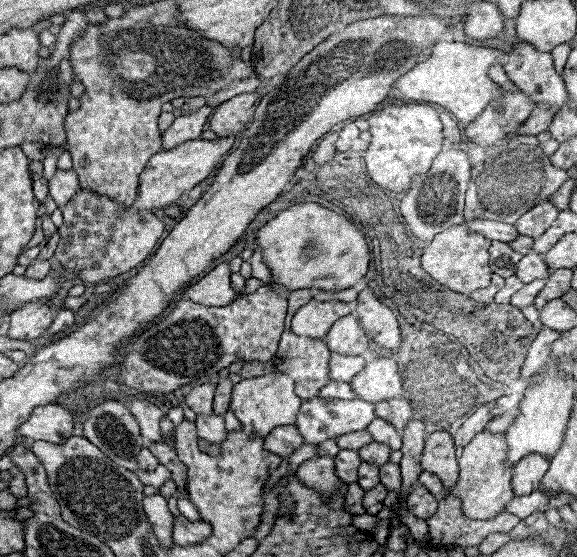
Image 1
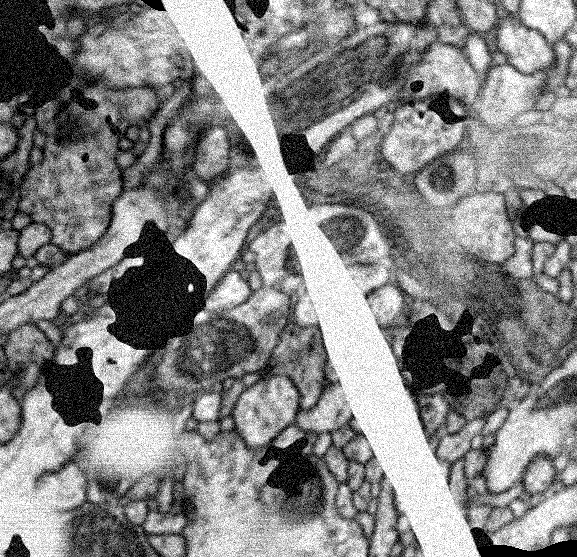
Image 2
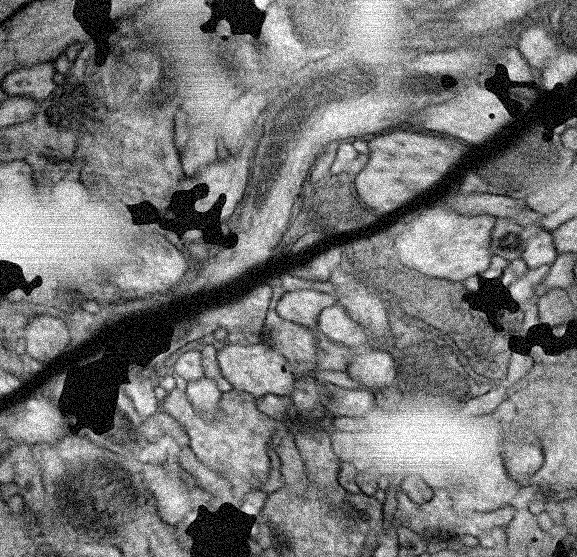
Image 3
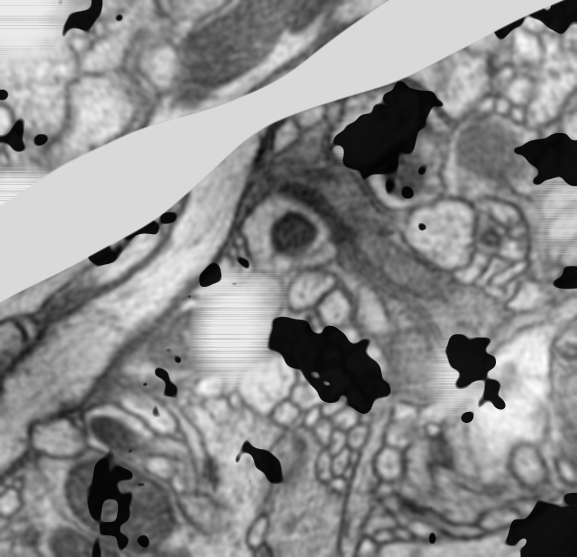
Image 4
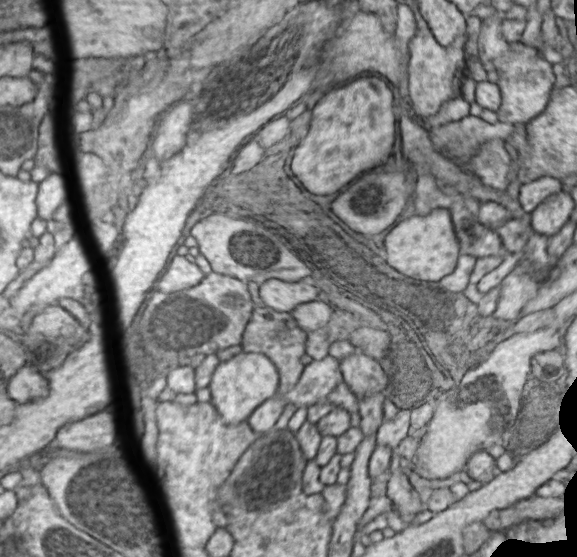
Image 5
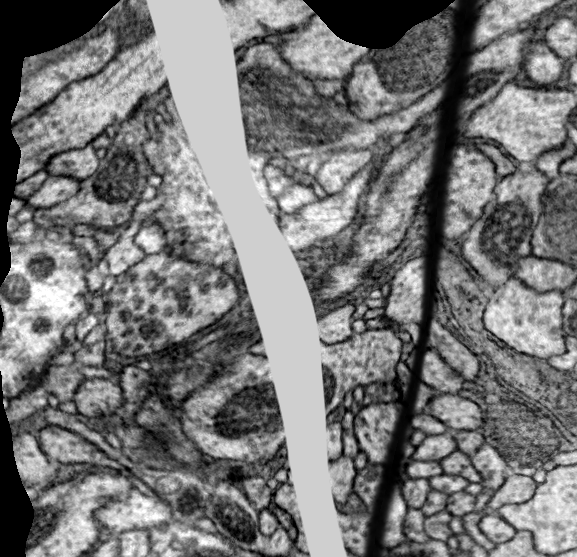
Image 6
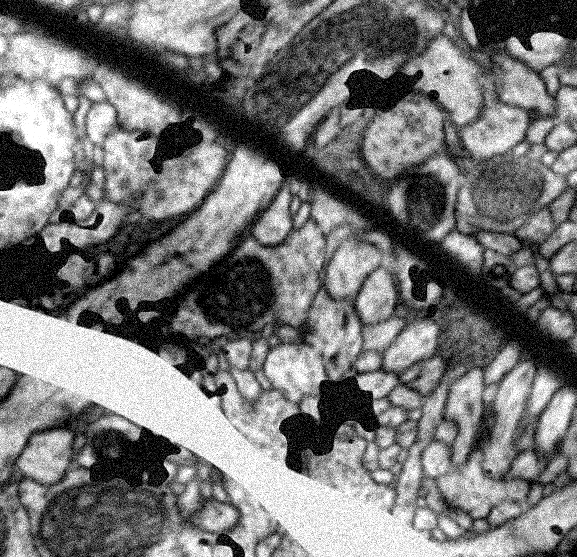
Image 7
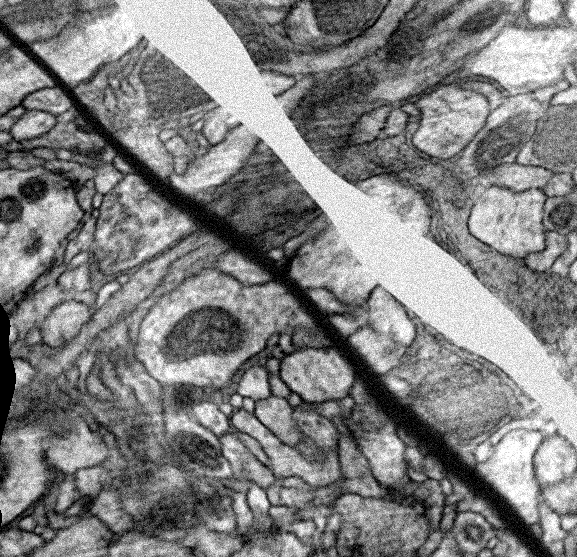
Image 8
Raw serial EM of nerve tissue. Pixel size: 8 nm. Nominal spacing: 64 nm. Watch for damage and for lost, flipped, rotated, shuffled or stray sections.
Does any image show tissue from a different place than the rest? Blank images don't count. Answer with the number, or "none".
none

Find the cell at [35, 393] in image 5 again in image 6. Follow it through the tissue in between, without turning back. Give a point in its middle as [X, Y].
[66, 447]

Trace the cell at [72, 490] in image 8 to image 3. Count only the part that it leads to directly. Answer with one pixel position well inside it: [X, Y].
[5, 473]

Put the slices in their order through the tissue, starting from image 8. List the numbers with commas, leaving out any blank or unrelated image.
8, 6, 3, 1, 7, 4, 2, 5

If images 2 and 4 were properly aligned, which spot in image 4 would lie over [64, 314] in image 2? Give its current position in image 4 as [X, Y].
[49, 309]

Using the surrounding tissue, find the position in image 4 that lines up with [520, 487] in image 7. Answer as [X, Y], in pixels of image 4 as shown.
[514, 500]

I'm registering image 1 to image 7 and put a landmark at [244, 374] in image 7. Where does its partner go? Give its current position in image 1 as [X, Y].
[205, 414]

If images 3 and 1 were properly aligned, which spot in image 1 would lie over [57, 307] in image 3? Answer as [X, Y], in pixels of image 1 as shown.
[43, 296]

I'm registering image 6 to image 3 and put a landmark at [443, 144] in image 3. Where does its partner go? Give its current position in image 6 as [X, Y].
[478, 150]

